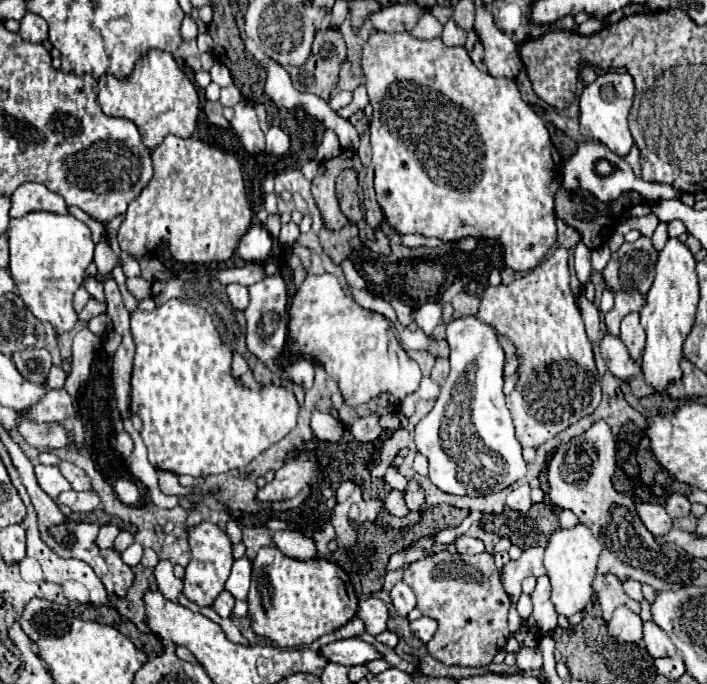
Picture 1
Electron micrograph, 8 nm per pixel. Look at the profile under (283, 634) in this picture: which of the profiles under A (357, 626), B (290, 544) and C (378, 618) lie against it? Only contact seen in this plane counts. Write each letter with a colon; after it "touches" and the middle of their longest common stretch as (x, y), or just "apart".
A: touches (341, 626)
B: touches (291, 556)
C: touches (357, 607)

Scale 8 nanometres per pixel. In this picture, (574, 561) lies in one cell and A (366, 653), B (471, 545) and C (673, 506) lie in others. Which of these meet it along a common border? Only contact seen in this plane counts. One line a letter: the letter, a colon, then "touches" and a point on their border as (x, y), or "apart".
A: apart
B: apart
C: apart

